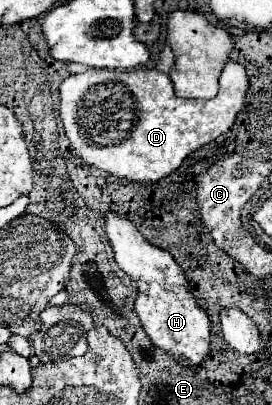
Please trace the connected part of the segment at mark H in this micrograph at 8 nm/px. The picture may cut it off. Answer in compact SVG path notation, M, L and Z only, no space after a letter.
M107 211L105 215L105 235L109 237L109 243L113 247L117 265L129 277L133 277L133 281L139 287L135 313L153 345L167 351L175 359L193 361L191 367L203 365L209 355L211 323L207 313L197 305L195 295L191 293L187 279L181 267L171 257L171 253L145 241L145 237L125 215L113 211Z

